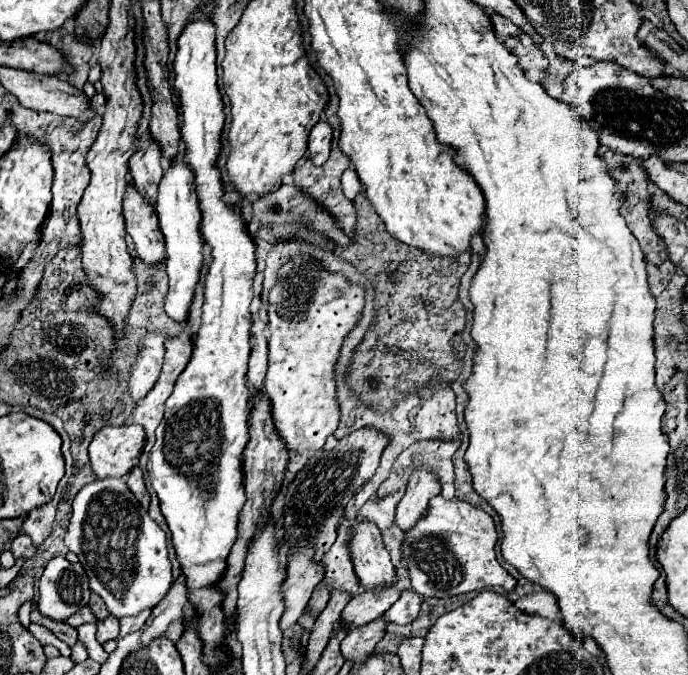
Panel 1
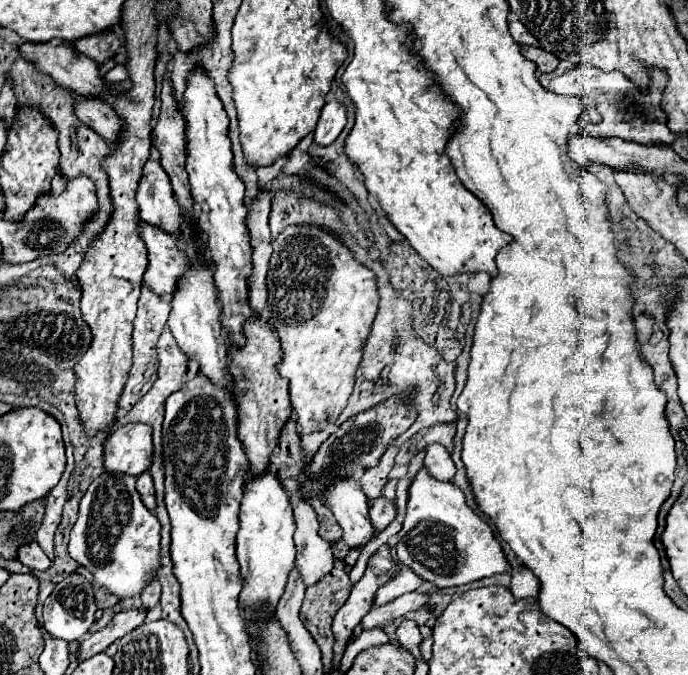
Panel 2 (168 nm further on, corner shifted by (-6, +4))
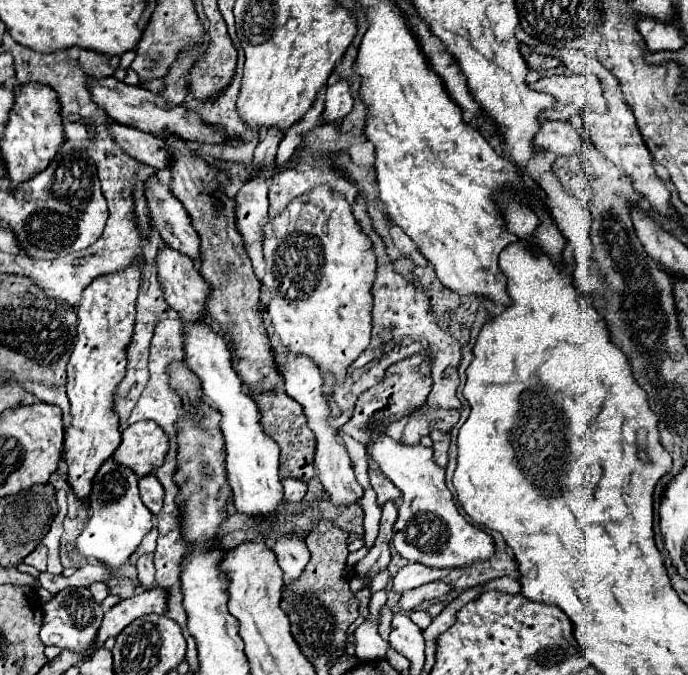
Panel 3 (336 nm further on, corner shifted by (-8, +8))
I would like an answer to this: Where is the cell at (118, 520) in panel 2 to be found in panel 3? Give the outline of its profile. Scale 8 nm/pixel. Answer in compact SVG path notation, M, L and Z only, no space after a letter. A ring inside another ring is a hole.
M107 460L99 468L97 476L93 478L93 490L89 496L91 516L83 532L75 540L75 546L81 556L85 556L87 560L95 558L97 562L111 570L119 570L127 564L129 554L135 552L135 548L153 528L153 514L141 502L137 482L139 476L127 466L117 464L115 460Z

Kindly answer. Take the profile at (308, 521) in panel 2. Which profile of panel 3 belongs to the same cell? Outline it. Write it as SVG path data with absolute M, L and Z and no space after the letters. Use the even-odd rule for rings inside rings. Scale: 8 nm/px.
M283 480L283 488L285 488L285 500L289 504L301 502L307 492L307 484L301 480Z

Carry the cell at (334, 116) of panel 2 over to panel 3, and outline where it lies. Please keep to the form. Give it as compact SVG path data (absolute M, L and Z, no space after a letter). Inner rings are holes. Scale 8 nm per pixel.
M337 82L335 86L327 88L325 94L325 110L323 122L325 124L339 124L353 108L353 96L347 82Z

